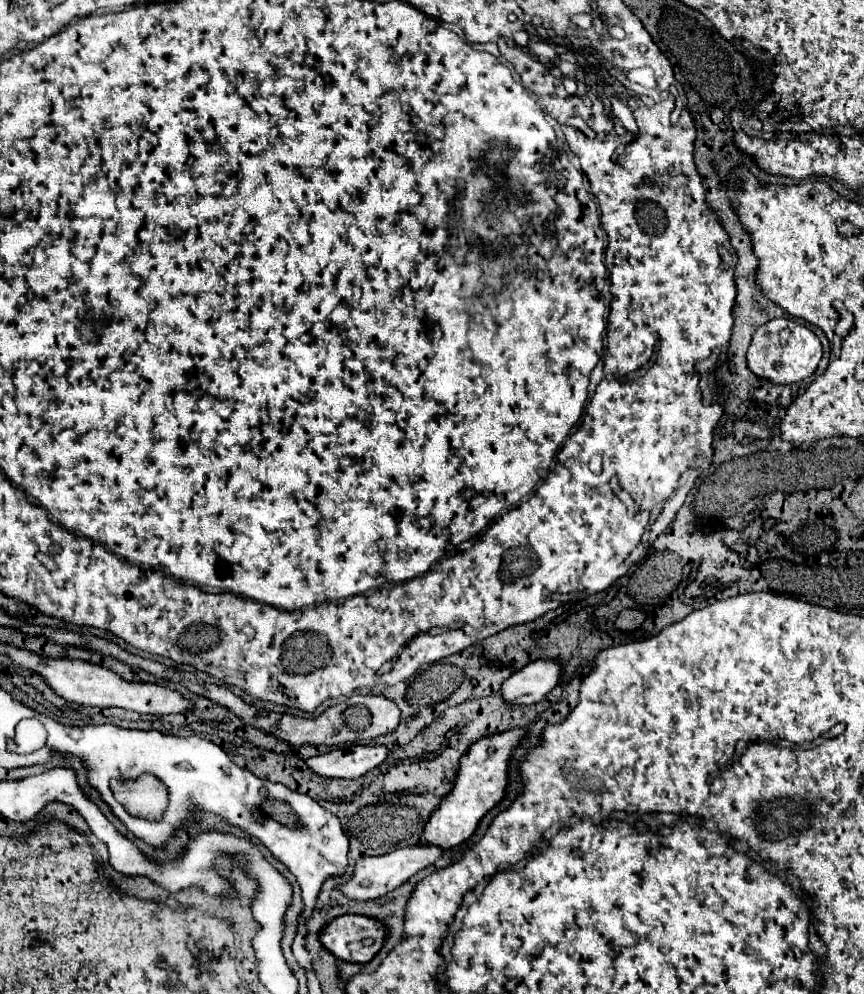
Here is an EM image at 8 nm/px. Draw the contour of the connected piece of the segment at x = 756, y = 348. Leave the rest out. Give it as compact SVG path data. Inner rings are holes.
M775 318L775 320L769 320L767 324L759 326L757 332L753 334L751 346L747 350L747 368L755 376L759 376L761 380L767 380L771 384L792 385L815 373L822 354L821 342L809 328L797 324L789 318ZM781 330L790 331L785 345L781 344Z

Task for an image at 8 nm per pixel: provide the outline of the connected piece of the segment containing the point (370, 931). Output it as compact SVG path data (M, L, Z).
M345 914L327 924L321 932L321 942L335 954L339 960L365 964L369 962L383 946L387 938L387 928L379 920L367 916Z

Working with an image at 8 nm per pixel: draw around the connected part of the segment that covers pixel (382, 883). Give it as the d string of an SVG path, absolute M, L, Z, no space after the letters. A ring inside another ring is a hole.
M415 844L409 848L399 848L395 852L383 854L383 856L367 856L359 858L355 866L353 878L341 886L341 892L351 900L377 900L379 896L385 896L387 892L399 888L405 880L409 880L419 870L431 866L437 858L441 858L443 850L433 844Z

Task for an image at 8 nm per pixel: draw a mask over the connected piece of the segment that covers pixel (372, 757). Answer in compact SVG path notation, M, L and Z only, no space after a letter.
M363 744L363 746L351 746L349 750L331 750L321 756L309 758L307 766L319 776L359 778L369 770L377 768L387 756L389 750L385 746Z

